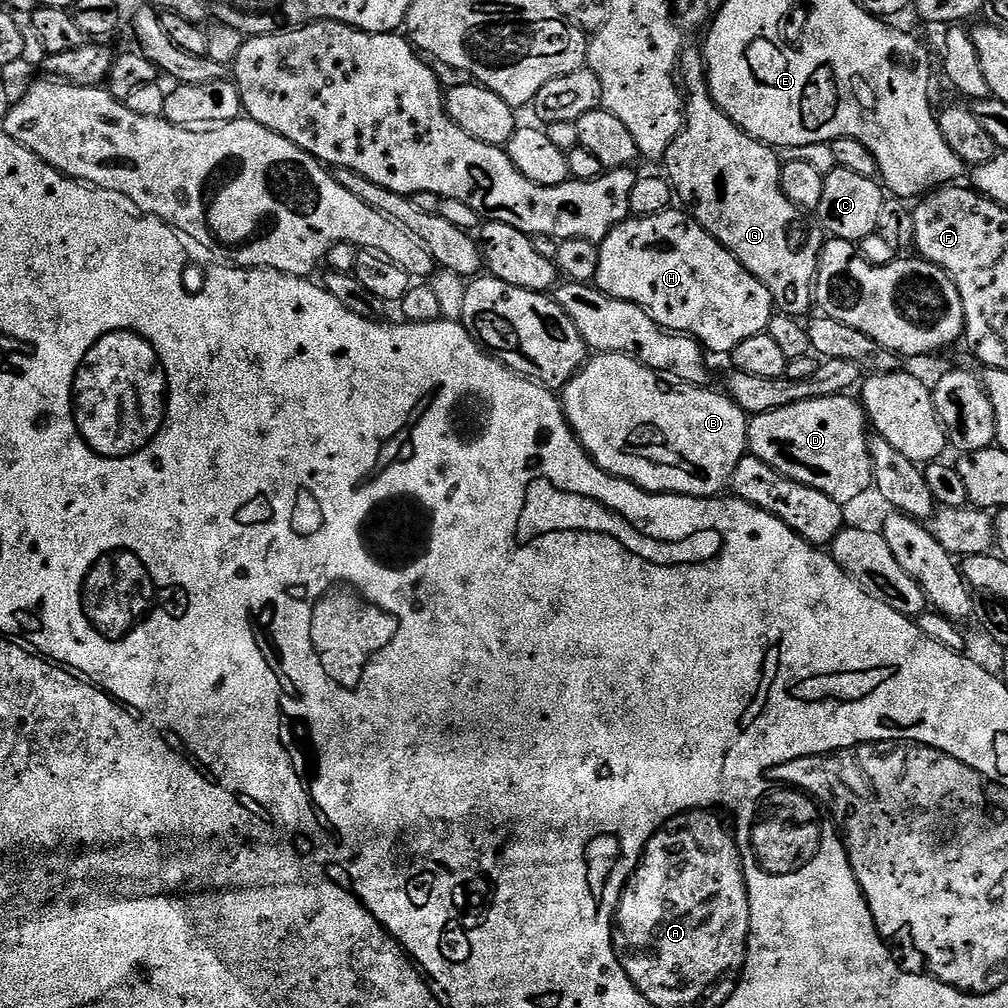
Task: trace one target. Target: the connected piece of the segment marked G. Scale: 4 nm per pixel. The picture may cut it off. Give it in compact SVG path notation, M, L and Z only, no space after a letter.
M692 46L685 47L684 51L680 53L680 66L678 69L679 79L682 81L683 91L686 93L684 102L684 129L675 136L672 140L671 146L666 150L662 159L667 179L670 181L675 195L680 196L689 204L692 219L698 221L702 227L708 231L718 243L731 252L736 257L738 263L743 266L747 272L754 274L754 278L758 278L758 282L762 282L762 286L766 286L766 290L770 290L772 295L772 303L785 316L795 316L797 318L803 317L803 312L813 307L814 304L814 285L816 283L816 267L820 261L820 252L824 248L824 241L826 233L815 219L812 220L807 211L799 208L794 202L790 202L790 198L786 198L786 194L780 185L780 169L782 167L781 157L778 155L777 149L766 145L761 140L755 140L750 134L746 134L736 123L728 117L728 115L716 105L712 100L712 95L708 92L708 81L706 79L706 69L704 66L704 53L699 47L692 48Z

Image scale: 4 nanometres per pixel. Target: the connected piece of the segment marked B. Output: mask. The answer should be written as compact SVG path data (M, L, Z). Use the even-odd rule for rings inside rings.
M617 352L593 355L562 389L564 417L593 462L610 475L629 480L645 492L719 497L723 493L720 491L729 487L734 466L738 466L748 452L748 413L727 394L711 392L688 382L677 383L677 388L667 388L660 380L663 380L661 373L639 364L633 356Z

